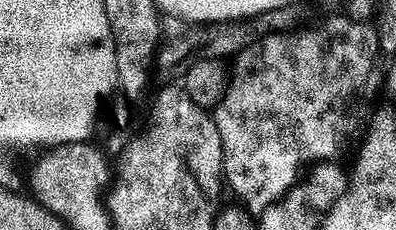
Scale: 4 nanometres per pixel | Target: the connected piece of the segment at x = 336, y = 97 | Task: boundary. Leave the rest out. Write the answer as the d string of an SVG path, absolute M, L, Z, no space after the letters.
M330 16L323 24L318 24L315 28L306 28L303 32L298 32L299 30L273 32L271 36L265 36L253 49L252 57L254 56L254 61L247 68L239 70L238 81L235 84L234 81L227 83L222 101L218 103L217 108L213 109L212 115L216 126L220 130L225 183L229 187L230 184L234 187L239 198L243 200L239 201L244 205L247 212L256 214L268 200L272 200L274 196L282 192L283 188L286 188L287 184L290 184L291 180L294 179L294 174L298 171L298 165L314 161L333 161L335 158L341 157L342 153L347 151L351 141L355 139L357 132L364 128L364 121L371 111L370 87L374 84L374 67L378 64L380 49L377 31L371 25L369 28L368 25L361 24L361 22L366 23L361 19L358 20L349 20L346 16Z

